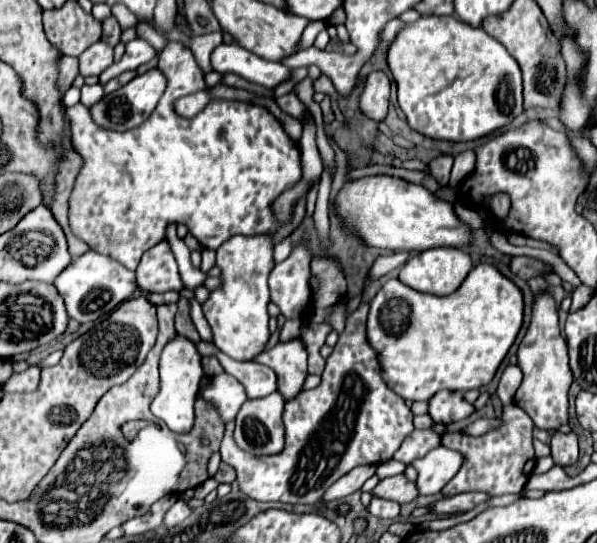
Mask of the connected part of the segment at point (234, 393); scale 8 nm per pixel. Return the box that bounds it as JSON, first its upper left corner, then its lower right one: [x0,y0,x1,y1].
[203,374,247,422]

